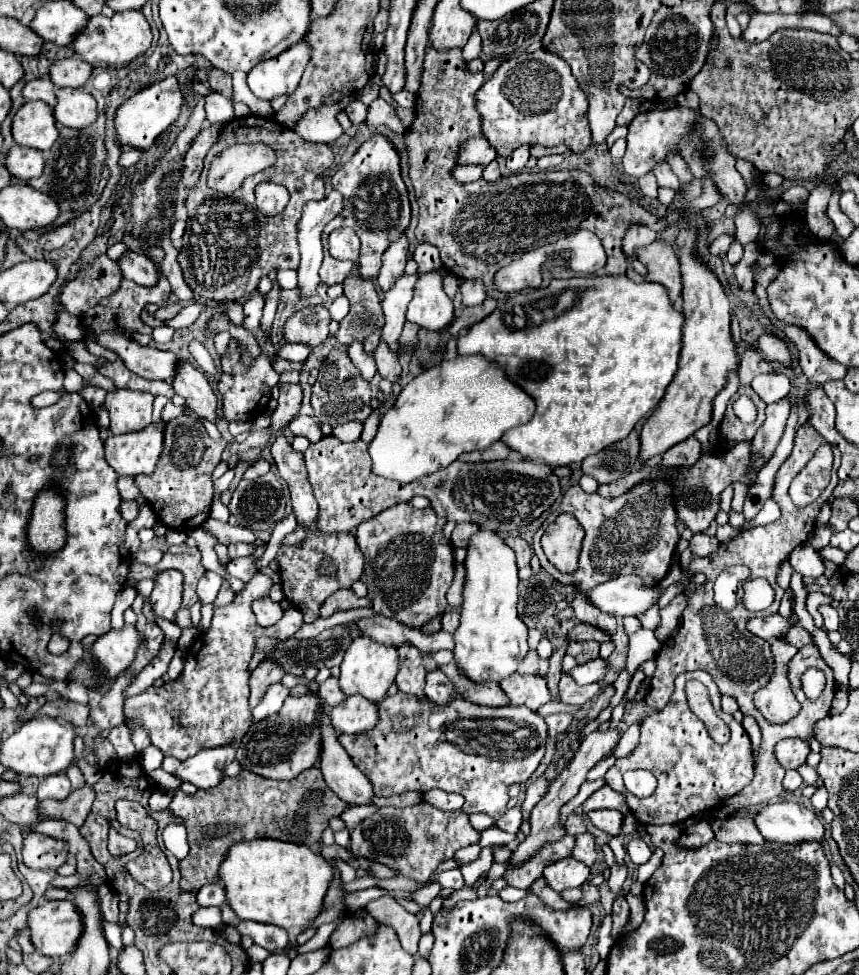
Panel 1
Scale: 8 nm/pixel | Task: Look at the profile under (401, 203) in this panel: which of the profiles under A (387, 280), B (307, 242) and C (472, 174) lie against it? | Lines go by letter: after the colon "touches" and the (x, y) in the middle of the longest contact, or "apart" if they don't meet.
A: touches (385, 250)
B: touches (325, 227)
C: apart

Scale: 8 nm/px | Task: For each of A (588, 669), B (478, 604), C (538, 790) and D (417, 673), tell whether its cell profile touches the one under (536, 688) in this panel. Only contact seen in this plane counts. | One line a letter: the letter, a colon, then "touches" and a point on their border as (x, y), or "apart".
A: apart
B: touches (507, 676)
C: apart
D: apart

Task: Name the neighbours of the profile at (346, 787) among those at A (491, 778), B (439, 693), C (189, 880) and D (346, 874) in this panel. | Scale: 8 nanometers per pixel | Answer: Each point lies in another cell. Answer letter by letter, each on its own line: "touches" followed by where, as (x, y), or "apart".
A: touches (355, 765)
B: apart
C: touches (345, 801)
D: apart

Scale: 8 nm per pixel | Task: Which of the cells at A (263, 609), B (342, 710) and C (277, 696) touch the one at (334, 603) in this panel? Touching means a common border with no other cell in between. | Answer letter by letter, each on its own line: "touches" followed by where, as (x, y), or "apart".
A: apart
B: apart
C: apart

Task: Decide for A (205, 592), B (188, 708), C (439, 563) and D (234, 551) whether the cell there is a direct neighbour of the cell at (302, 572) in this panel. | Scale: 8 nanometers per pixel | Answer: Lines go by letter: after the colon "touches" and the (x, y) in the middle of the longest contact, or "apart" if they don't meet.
A: apart
B: touches (299, 610)
C: touches (361, 552)
D: apart

